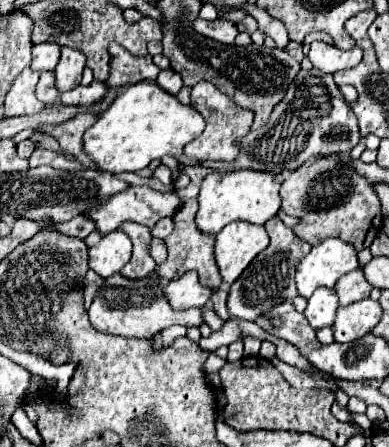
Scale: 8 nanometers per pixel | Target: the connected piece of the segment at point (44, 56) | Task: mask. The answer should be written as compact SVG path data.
M40 43L32 49L32 69L36 71L54 71L60 59L60 47L52 43Z

